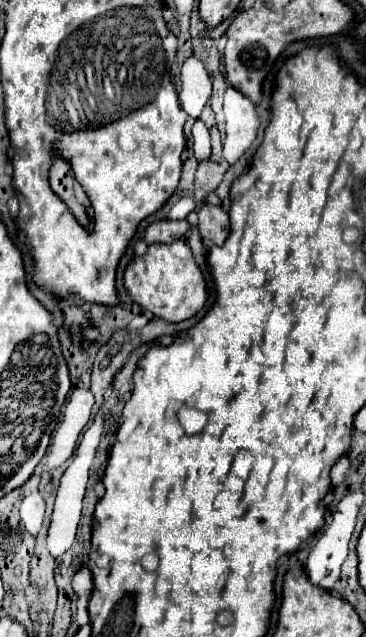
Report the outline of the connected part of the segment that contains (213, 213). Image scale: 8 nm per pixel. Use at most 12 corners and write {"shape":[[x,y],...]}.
{"shape":[[223,206],[197,208],[201,238],[221,246],[231,234]]}

